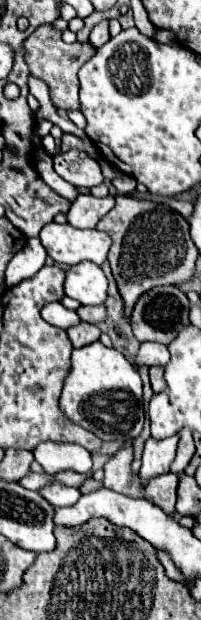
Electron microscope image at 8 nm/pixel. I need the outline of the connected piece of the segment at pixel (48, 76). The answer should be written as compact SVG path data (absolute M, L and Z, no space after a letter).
M41 25L35 33L31 33L23 41L23 49L25 49L25 63L29 65L29 73L49 85L49 95L53 105L63 111L81 111L77 71L95 55L97 49L91 43L81 43L81 41L65 43L61 39L61 31L57 31L53 25Z

